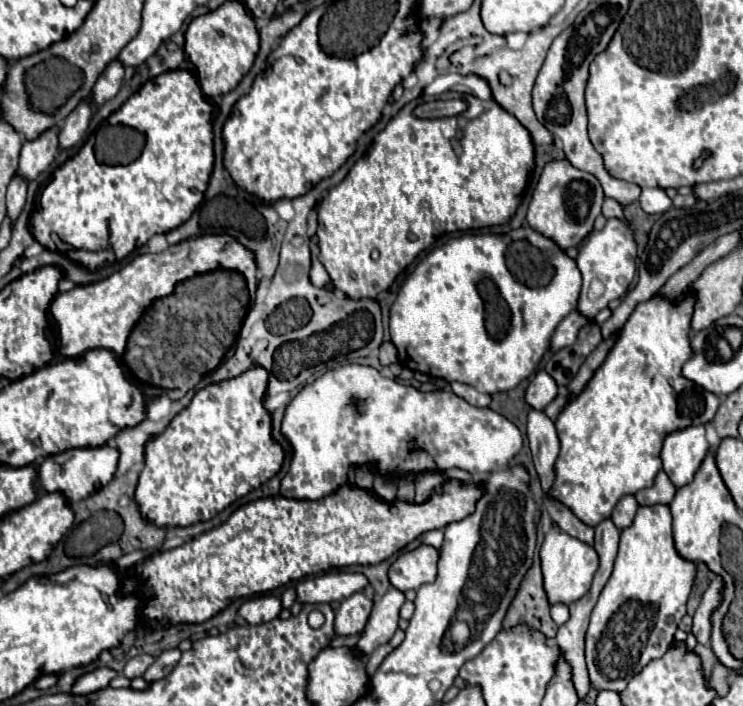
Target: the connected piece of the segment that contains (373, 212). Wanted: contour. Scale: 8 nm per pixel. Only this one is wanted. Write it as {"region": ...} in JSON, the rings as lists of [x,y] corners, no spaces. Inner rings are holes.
{"region":[[[467,95],[467,103],[469,109],[457,117],[446,117],[438,119],[421,119],[413,115],[411,105],[403,107],[397,117],[393,117],[387,127],[375,137],[367,157],[359,159],[355,163],[355,167],[347,173],[347,177],[333,189],[329,189],[329,193],[323,197],[321,205],[319,205],[319,229],[317,229],[317,239],[319,239],[319,259],[325,265],[333,285],[337,289],[341,289],[345,295],[349,295],[351,299],[357,297],[371,297],[375,299],[379,293],[387,291],[387,287],[391,287],[391,283],[395,281],[395,277],[415,261],[415,257],[435,243],[437,235],[441,233],[455,233],[455,231],[467,231],[467,229],[481,229],[481,227],[491,227],[491,225],[505,225],[511,221],[511,217],[515,215],[519,203],[521,203],[521,195],[525,191],[527,185],[527,177],[529,171],[535,167],[535,149],[533,149],[533,141],[531,141],[531,133],[511,115],[507,113],[501,105],[497,105],[493,99],[489,101],[481,101],[473,95]],[[459,119],[465,121],[465,127],[459,127]],[[459,136],[460,144],[462,146],[462,153],[457,155],[453,151],[451,140]]]}

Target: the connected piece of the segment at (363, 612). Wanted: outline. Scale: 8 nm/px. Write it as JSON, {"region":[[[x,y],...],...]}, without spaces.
{"region":[[[361,591],[353,593],[349,599],[345,599],[335,615],[335,633],[341,637],[357,635],[363,631],[367,617],[371,613],[373,601],[367,599]]]}

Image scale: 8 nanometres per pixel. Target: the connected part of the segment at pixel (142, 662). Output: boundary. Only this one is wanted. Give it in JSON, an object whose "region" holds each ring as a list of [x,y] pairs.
{"region":[[[137,655],[137,657],[133,657],[127,665],[125,665],[125,669],[123,669],[123,675],[127,677],[127,679],[135,679],[135,677],[143,677],[143,673],[149,669],[149,665],[153,663],[153,657],[151,655]]]}

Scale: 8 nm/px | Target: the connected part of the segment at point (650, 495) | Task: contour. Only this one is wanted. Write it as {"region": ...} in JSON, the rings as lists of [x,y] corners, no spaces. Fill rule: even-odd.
{"region":[[[661,471],[653,483],[651,489],[641,489],[635,499],[639,505],[645,507],[653,507],[653,505],[669,505],[675,497],[675,487],[671,485],[669,477]]]}

